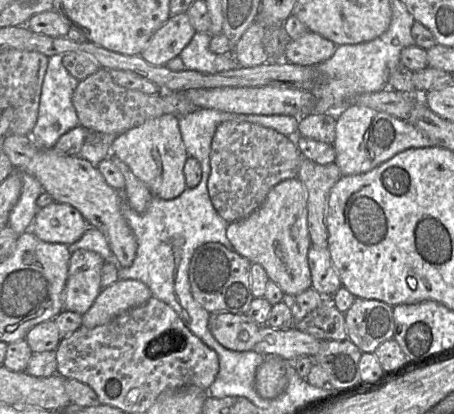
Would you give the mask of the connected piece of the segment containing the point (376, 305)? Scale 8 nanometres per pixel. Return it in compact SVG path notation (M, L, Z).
M355 298L344 317L348 339L362 353L374 353L380 344L393 339L393 307L382 301Z

